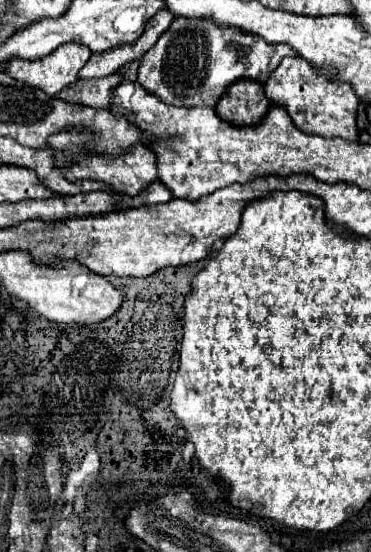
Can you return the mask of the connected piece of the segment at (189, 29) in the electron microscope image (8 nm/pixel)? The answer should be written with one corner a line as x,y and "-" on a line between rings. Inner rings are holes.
176,18
140,58
138,84
164,104
214,108
228,86
240,78
258,78
264,84
284,56
294,56
288,46
268,46
262,38
240,34
232,26
212,26
204,18

